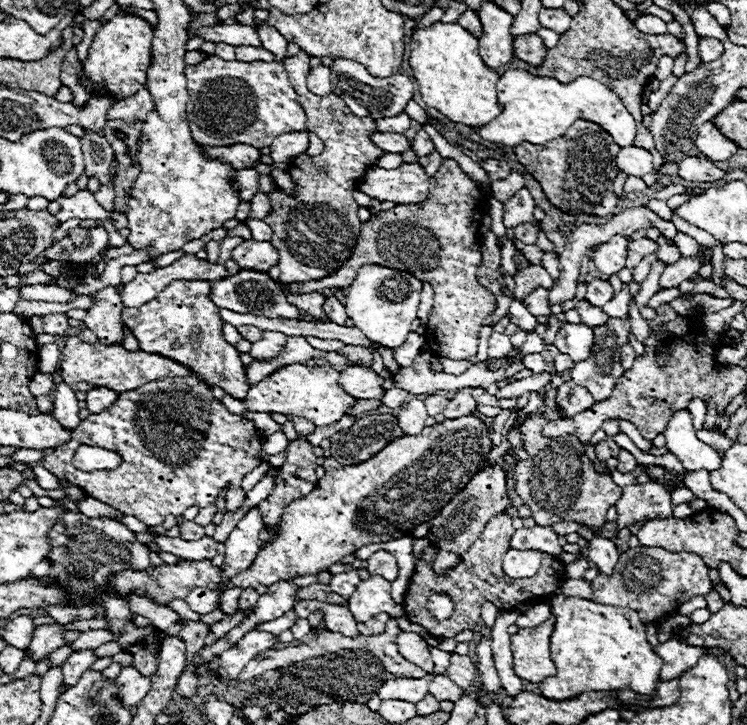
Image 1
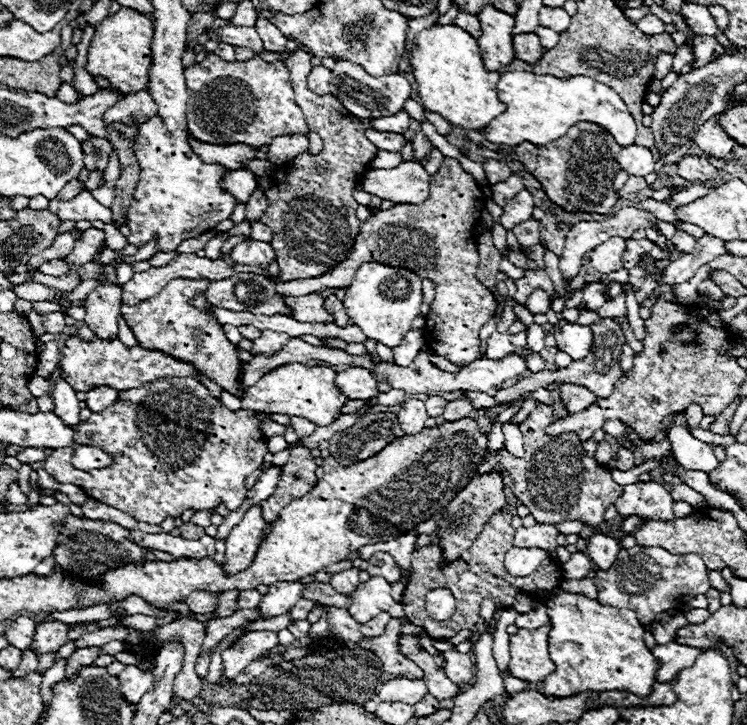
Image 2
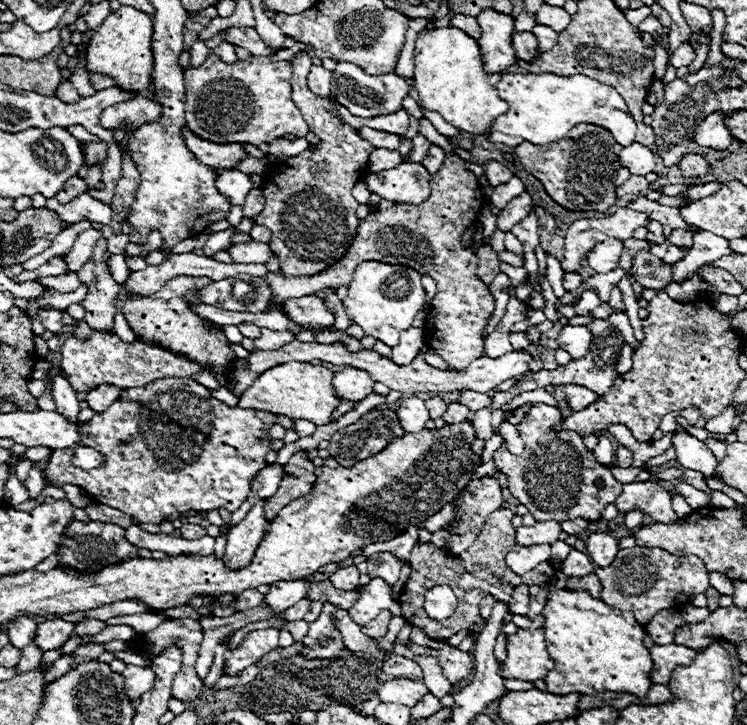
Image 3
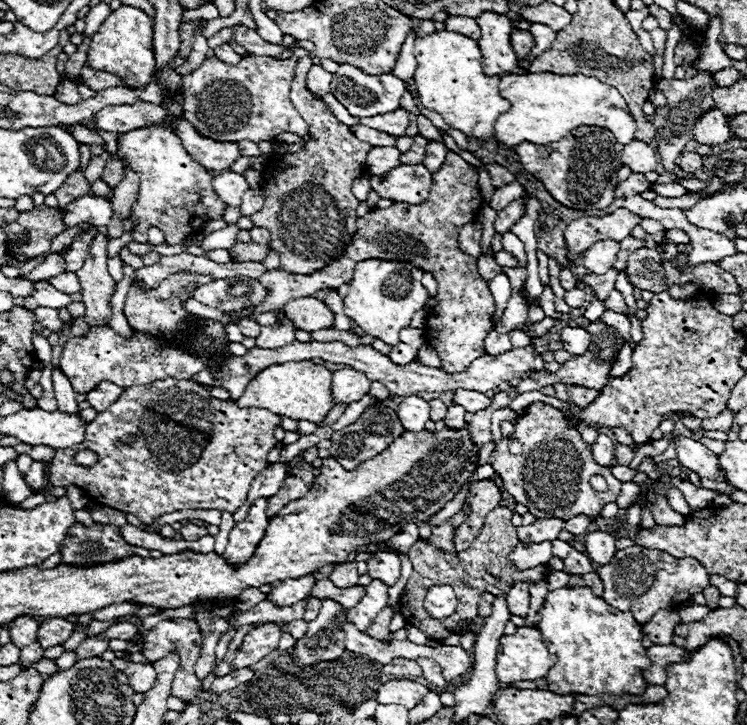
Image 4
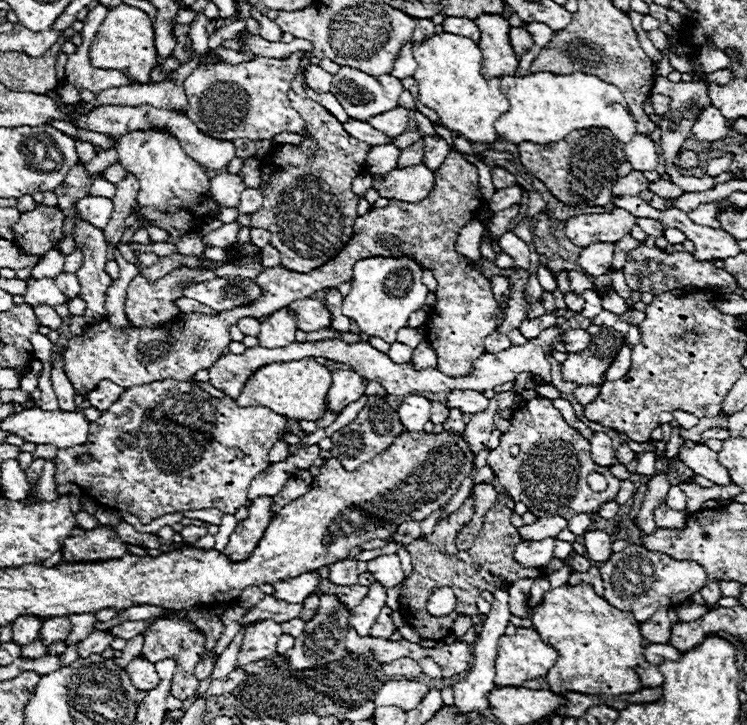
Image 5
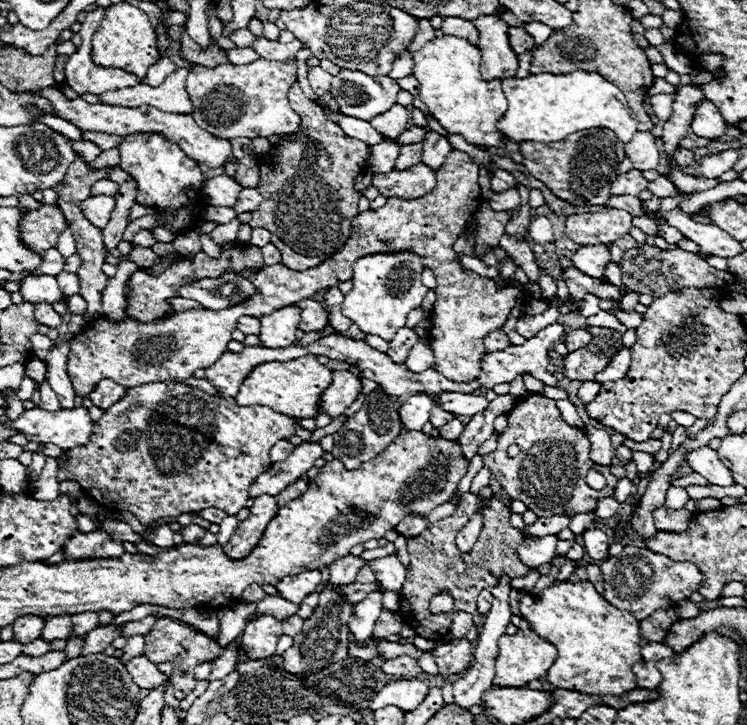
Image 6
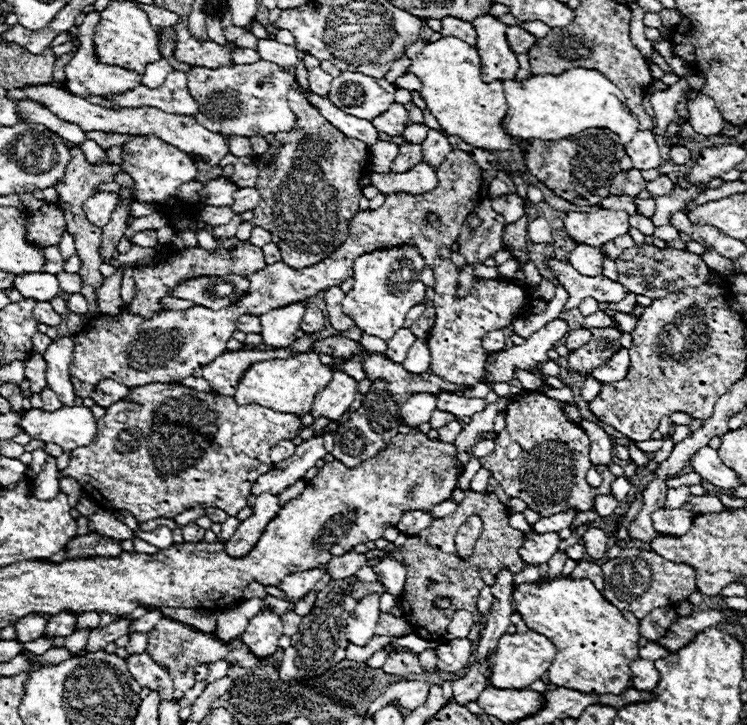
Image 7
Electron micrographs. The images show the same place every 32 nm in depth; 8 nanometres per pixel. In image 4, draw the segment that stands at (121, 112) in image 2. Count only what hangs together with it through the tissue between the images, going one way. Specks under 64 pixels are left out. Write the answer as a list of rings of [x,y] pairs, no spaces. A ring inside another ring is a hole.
[[[134,102],[134,104],[118,104],[118,106],[106,106],[98,112],[96,124],[100,130],[106,132],[130,132],[142,126],[158,124],[166,118],[166,112],[160,106],[154,106],[150,102]]]

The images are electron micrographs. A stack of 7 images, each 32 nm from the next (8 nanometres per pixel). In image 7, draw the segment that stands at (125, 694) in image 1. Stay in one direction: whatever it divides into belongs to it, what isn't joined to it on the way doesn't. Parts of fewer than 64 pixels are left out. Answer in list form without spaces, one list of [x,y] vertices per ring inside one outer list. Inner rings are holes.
[[[146,652],[130,656],[128,658],[128,670],[132,678],[142,686],[150,690],[162,690],[164,700],[174,700],[173,686],[170,676],[154,662]]]

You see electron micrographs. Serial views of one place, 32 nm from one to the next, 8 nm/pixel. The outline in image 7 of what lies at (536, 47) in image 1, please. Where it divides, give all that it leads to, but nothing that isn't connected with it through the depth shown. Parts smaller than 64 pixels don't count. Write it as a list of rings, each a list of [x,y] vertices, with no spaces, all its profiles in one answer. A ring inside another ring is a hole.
[[[508,26],[506,30],[506,38],[510,42],[510,48],[516,54],[526,54],[530,50],[530,46],[536,42],[536,38],[532,34],[528,34],[524,28],[520,26]]]

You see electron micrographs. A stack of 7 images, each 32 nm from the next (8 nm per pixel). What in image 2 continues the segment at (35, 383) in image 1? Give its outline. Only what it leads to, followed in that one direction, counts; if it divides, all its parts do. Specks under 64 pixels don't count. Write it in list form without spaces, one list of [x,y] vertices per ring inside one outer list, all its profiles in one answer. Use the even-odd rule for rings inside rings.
[[[34,376],[30,382],[28,382],[28,390],[30,390],[30,394],[34,396],[34,398],[38,398],[38,396],[42,396],[42,394],[48,394],[50,390],[52,390],[52,380],[50,380],[50,376]]]

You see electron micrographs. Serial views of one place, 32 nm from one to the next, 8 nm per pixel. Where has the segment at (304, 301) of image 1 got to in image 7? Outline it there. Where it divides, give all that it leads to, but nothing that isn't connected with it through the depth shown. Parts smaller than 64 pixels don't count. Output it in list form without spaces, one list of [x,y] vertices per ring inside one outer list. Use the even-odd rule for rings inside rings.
[[[312,302],[306,304],[304,318],[300,322],[300,330],[304,332],[322,332],[326,328],[326,314]]]

